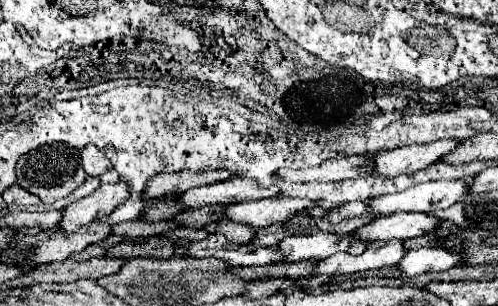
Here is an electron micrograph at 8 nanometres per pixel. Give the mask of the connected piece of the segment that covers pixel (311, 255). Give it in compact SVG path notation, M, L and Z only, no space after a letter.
M315 233L305 237L285 237L277 247L283 255L281 263L299 263L299 261L323 261L335 253L349 251L351 255L363 253L367 243L349 241L349 235L333 233Z

